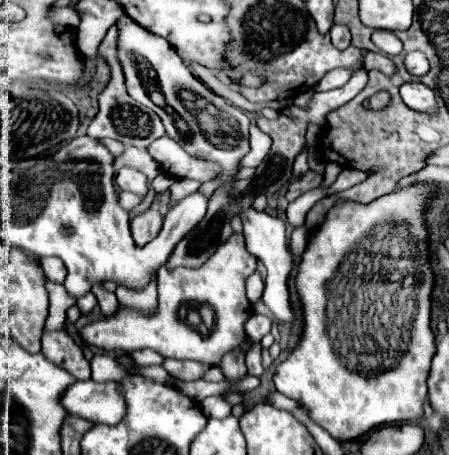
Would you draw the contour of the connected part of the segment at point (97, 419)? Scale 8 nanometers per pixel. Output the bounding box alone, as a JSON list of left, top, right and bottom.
[60,381,124,425]

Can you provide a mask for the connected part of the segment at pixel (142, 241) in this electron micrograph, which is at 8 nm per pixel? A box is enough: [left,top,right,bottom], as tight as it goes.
[130,209,162,247]

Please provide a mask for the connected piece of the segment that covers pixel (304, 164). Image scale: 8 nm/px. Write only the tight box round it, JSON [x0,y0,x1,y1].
[294,147,308,177]

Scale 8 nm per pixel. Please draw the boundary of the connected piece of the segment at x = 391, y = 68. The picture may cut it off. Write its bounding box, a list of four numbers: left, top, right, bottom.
[364,51,396,75]

